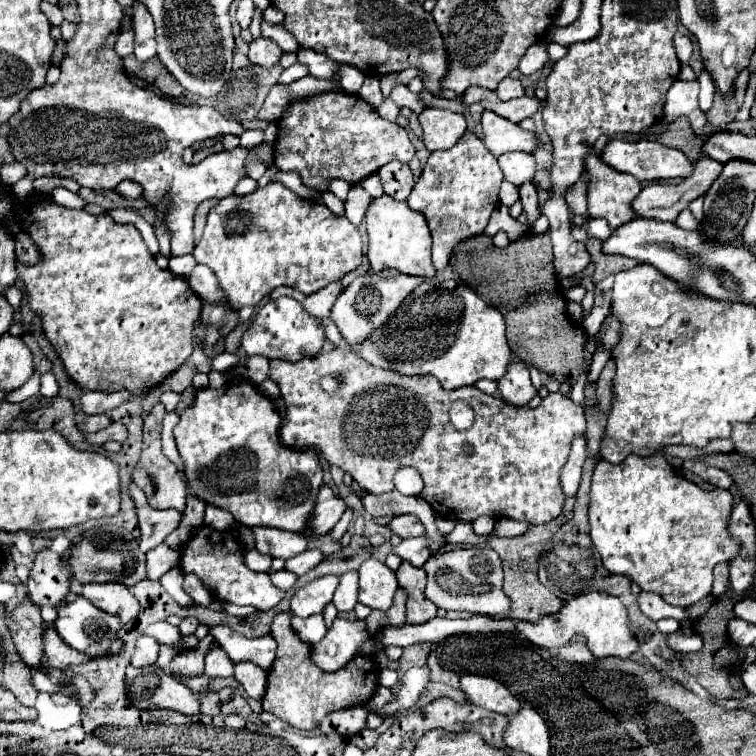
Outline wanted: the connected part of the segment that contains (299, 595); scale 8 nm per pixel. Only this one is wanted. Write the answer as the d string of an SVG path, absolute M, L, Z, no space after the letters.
M320 576L316 580L300 586L290 600L290 612L300 618L322 612L324 606L332 602L332 594L334 594L338 582L340 582L338 576Z

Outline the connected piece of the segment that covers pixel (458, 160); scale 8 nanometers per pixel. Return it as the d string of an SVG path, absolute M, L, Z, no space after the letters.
M466 130L450 150L430 154L422 176L416 180L414 190L408 198L408 206L412 210L420 210L430 226L431 255L438 276L442 276L442 272L446 270L450 252L460 240L484 232L492 210L499 205L500 184L502 172L496 158L470 130Z

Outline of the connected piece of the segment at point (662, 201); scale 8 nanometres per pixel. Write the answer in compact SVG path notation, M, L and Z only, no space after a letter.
M704 156L704 158L700 158L696 162L692 174L688 178L684 178L684 180L680 180L676 184L650 184L640 192L640 196L632 202L632 206L644 218L654 218L654 220L660 220L660 222L674 222L678 218L680 210L684 210L692 200L696 200L696 198L700 198L700 196L704 196L708 192L712 182L720 176L722 168L724 166L720 162L712 160L710 156Z

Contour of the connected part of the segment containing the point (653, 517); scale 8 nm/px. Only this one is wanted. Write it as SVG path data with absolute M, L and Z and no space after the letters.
M630 454L622 464L600 460L592 478L590 524L592 542L602 556L602 564L610 574L620 574L636 582L644 592L660 594L674 606L690 606L712 590L712 568L718 562L730 560L740 552L740 542L726 530L728 514L732 512L732 494L728 490L706 492L694 482L682 478L666 464L664 456L640 458Z

